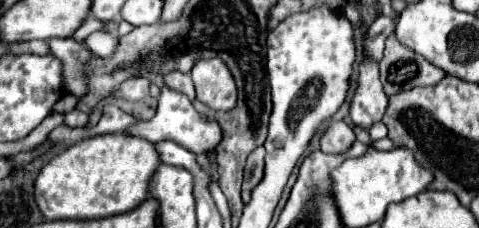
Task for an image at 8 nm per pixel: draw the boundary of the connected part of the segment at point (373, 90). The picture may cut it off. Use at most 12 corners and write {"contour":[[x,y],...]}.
{"contour":[[377,62],[359,64],[359,88],[351,102],[353,122],[371,128],[389,98]]}

